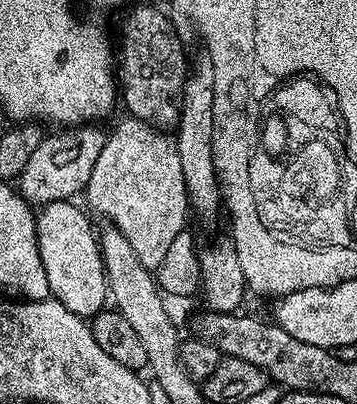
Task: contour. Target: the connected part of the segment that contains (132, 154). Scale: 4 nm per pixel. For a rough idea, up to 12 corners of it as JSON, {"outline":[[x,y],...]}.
{"outline":[[132,115],[83,197],[155,271],[191,217],[176,140]]}

